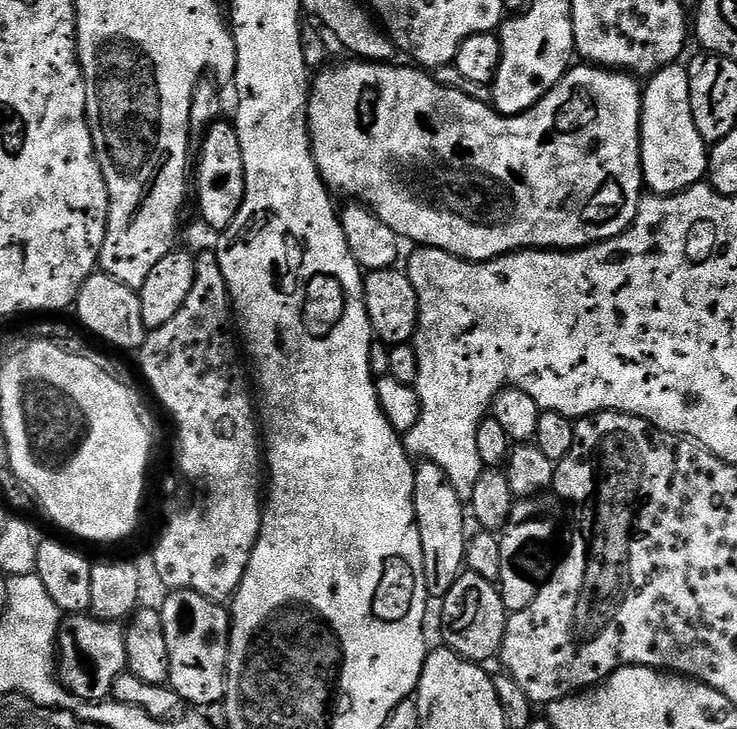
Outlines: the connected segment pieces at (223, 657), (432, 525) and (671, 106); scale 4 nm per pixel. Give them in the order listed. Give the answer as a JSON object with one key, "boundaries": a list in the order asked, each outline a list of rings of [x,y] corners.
{"boundaries":[[[[172,590],[167,595],[158,611],[162,618],[162,630],[166,634],[166,650],[170,654],[168,684],[182,697],[185,705],[219,705],[223,701],[224,691],[228,689],[228,637],[232,635],[229,609],[223,603],[207,600],[197,592]]],[[[420,462],[414,468],[414,510],[422,542],[426,590],[433,601],[440,602],[446,594],[450,594],[450,586],[458,582],[460,573],[466,568],[470,539],[469,533],[464,533],[466,504],[450,478],[446,478],[446,474],[437,464]]],[[[677,62],[649,77],[641,100],[640,158],[645,187],[655,195],[669,196],[701,183],[708,170],[708,145],[694,125],[687,67]]]]}

